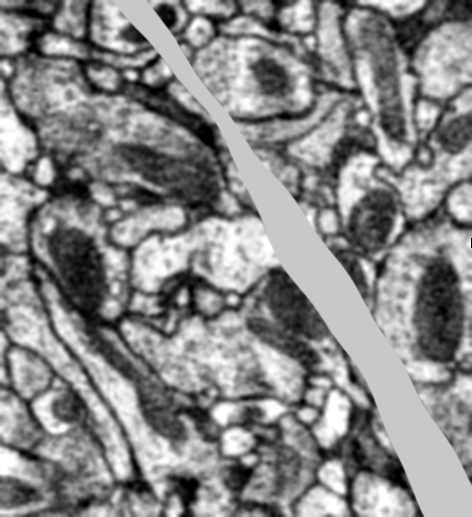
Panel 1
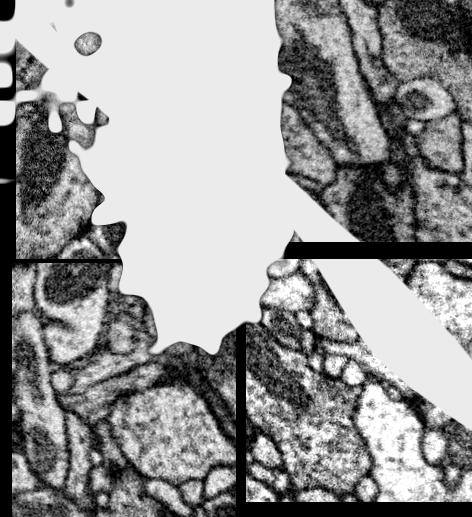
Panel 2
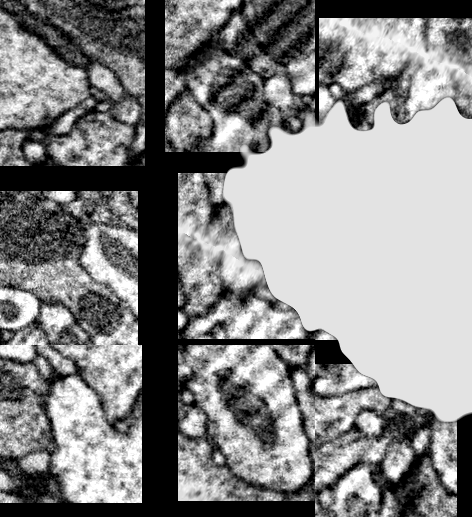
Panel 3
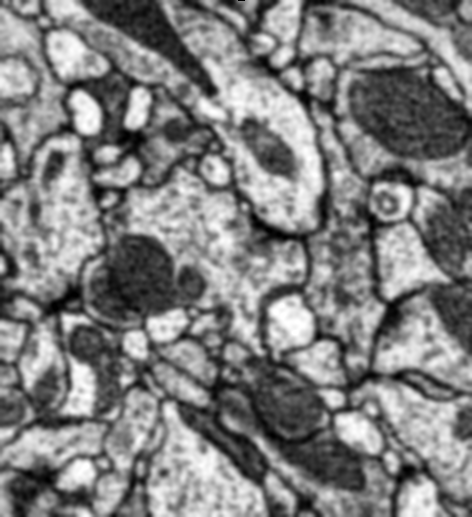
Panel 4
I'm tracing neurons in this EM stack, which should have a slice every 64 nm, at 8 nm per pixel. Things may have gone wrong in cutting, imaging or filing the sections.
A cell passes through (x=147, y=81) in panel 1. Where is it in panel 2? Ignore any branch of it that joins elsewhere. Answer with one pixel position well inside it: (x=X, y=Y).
(x=220, y=478)

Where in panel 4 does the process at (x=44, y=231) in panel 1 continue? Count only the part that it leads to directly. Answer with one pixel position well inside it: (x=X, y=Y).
(x=342, y=288)

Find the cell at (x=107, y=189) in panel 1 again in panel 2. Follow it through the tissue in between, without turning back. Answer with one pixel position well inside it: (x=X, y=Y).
(x=308, y=344)

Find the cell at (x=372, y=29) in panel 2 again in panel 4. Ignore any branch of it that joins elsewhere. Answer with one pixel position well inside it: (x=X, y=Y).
(x=320, y=75)

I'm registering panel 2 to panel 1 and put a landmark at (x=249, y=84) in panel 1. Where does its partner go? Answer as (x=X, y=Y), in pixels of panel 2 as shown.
(x=160, y=427)

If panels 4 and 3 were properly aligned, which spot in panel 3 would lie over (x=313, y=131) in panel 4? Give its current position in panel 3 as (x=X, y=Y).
(x=285, y=381)

